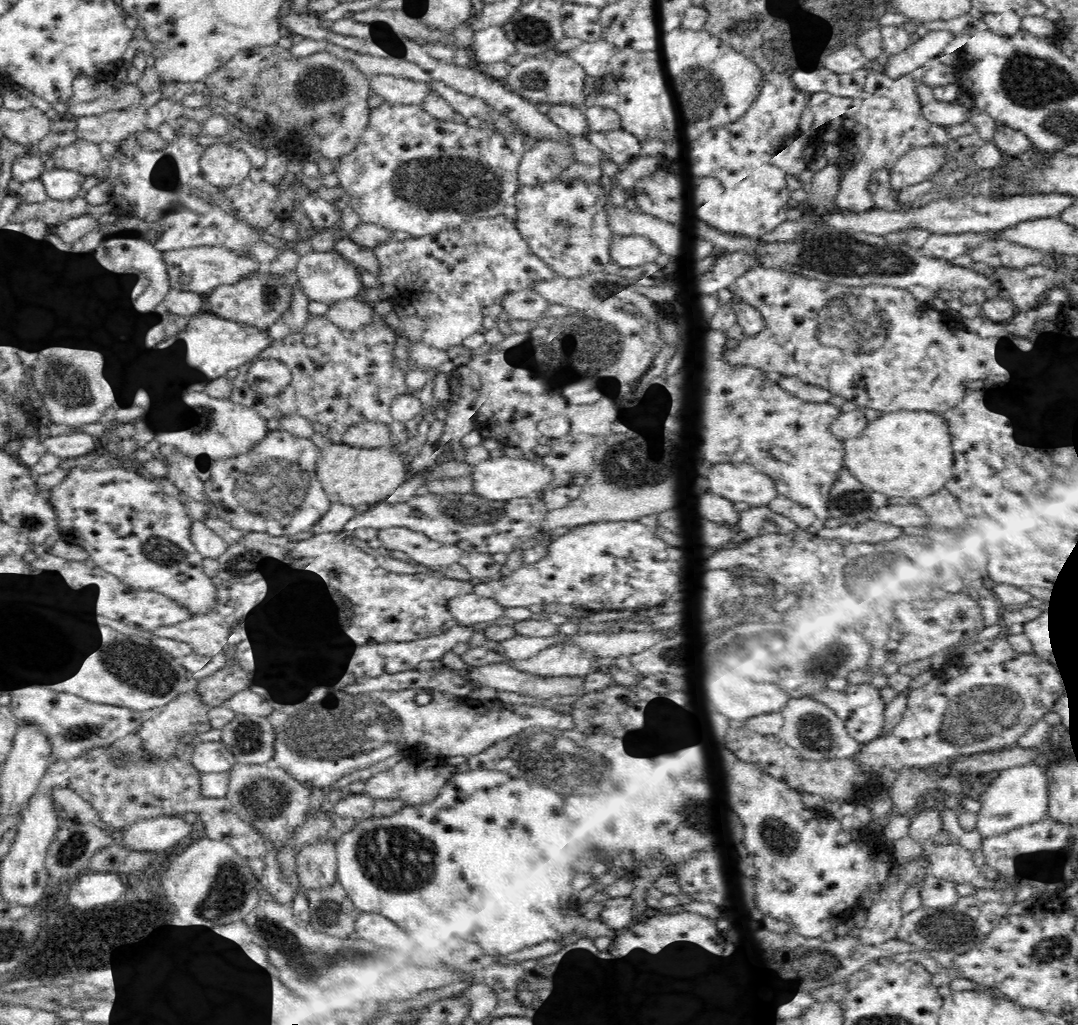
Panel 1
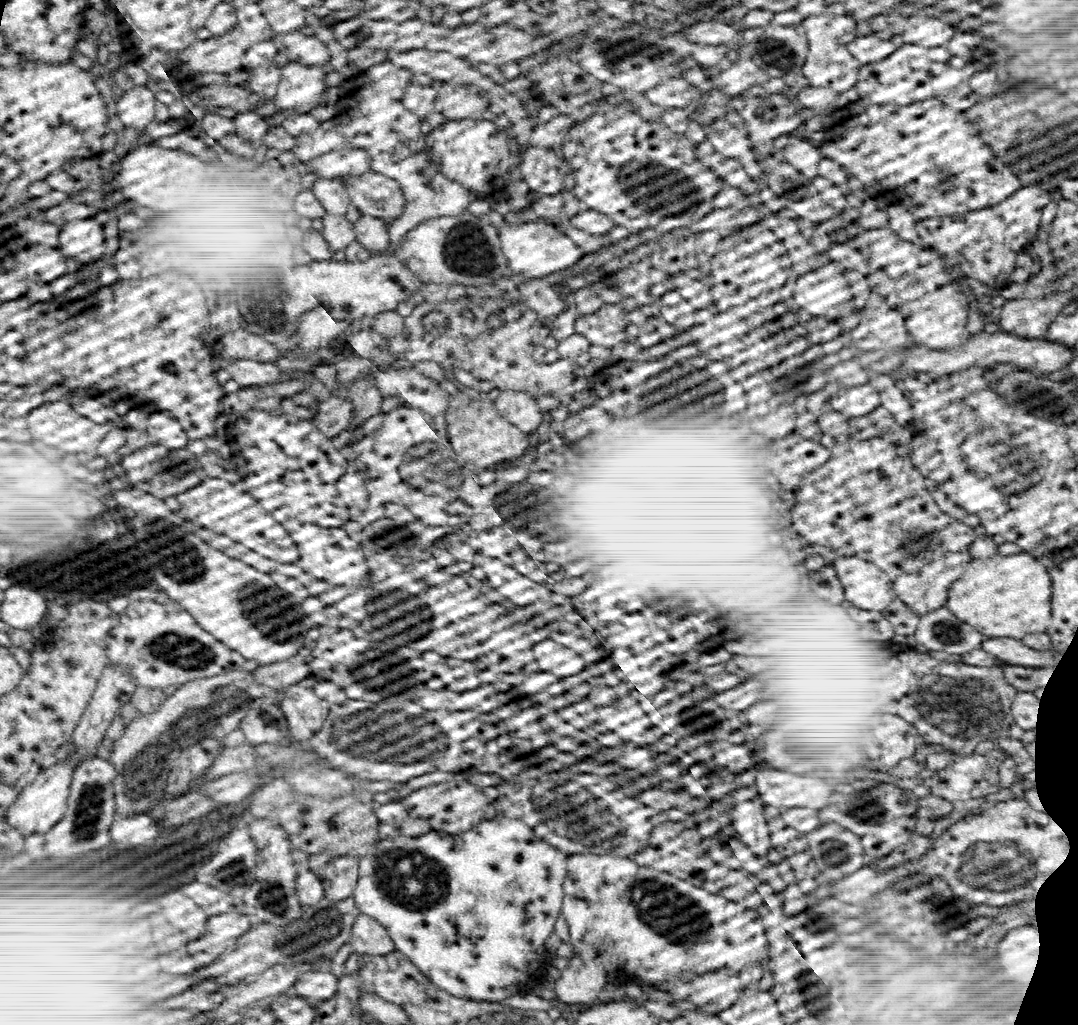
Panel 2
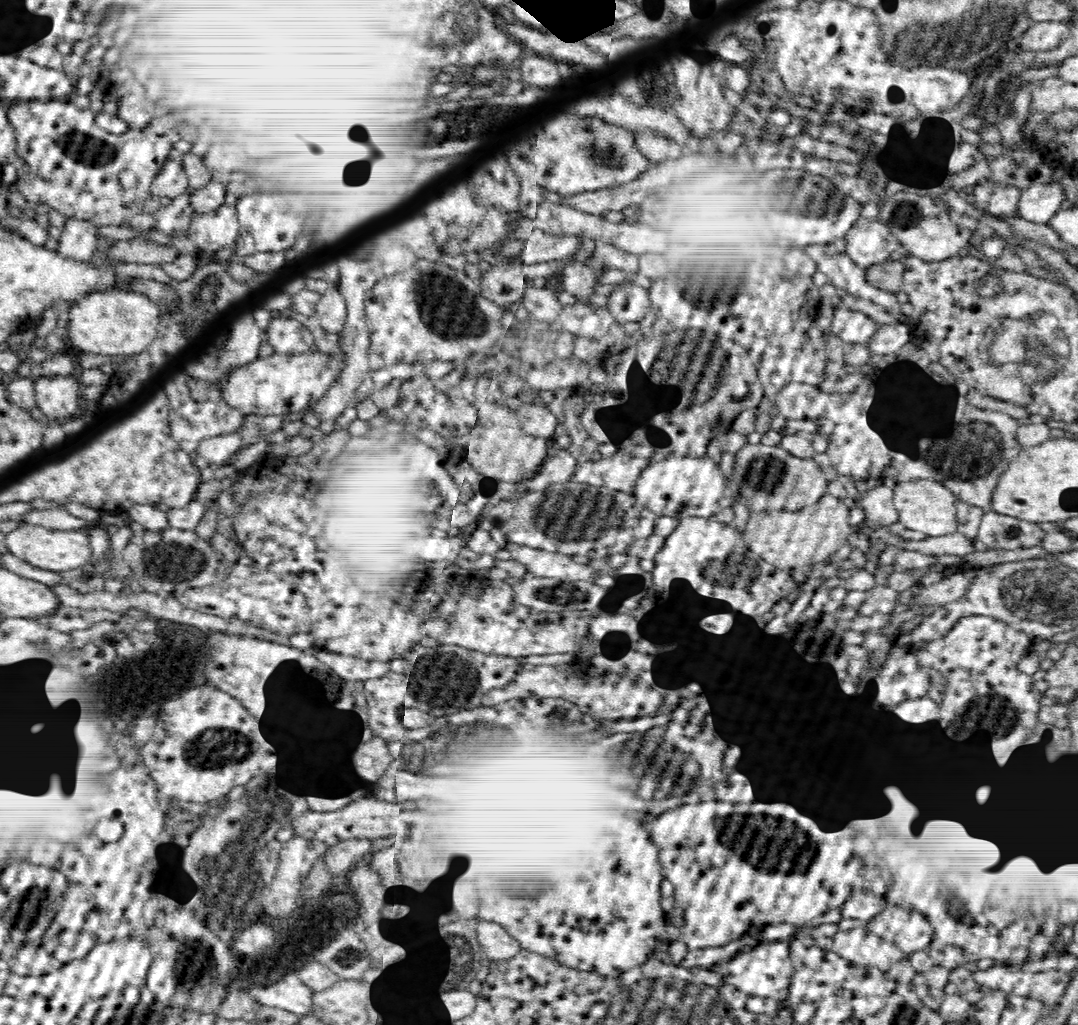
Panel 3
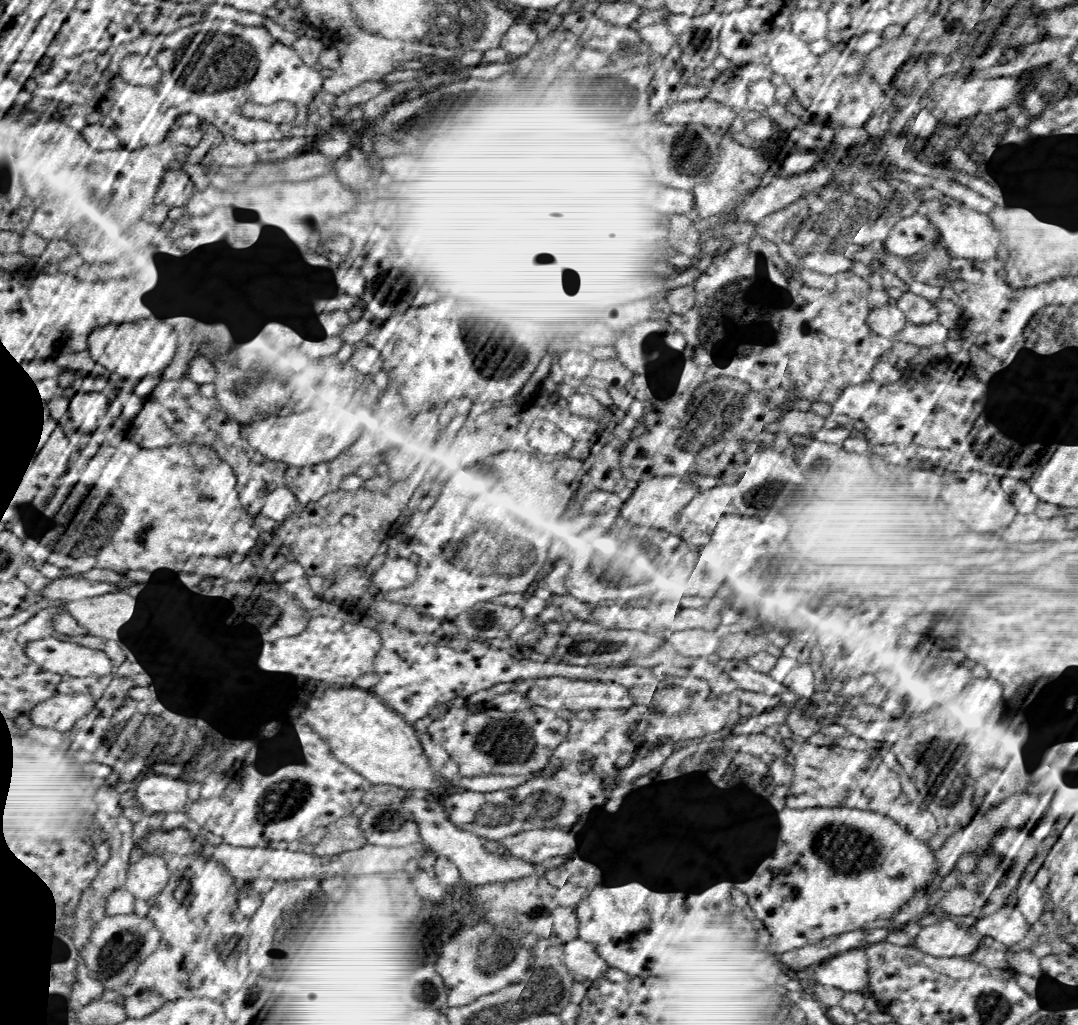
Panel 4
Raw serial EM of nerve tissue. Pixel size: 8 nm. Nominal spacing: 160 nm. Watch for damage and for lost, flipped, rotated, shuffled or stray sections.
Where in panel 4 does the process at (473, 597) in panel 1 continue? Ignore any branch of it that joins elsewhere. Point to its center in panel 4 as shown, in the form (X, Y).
(692, 643)

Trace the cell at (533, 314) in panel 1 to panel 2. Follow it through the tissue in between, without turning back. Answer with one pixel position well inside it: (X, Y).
(676, 310)

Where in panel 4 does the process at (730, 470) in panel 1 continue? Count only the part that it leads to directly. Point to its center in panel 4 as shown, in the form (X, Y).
(978, 500)

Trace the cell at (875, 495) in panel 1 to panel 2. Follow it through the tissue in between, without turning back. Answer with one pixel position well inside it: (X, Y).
(943, 631)

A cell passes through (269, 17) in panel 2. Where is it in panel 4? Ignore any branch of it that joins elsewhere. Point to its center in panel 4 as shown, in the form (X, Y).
(232, 154)

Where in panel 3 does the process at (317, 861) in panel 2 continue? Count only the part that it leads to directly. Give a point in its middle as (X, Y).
(459, 897)

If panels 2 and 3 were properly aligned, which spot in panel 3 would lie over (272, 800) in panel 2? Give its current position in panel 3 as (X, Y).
(359, 866)

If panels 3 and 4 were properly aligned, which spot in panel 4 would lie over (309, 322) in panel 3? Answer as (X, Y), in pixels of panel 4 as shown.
(345, 361)

